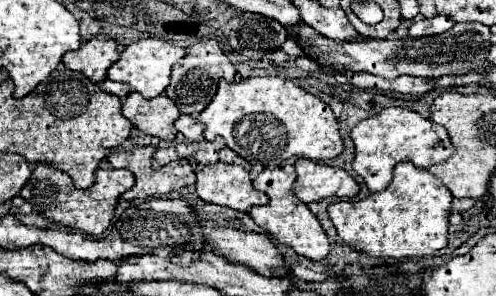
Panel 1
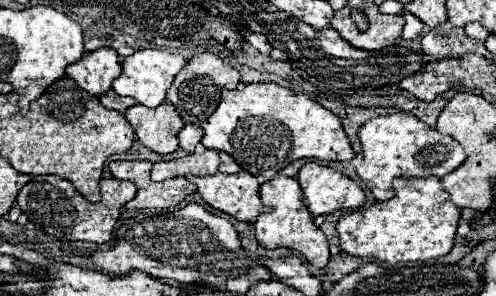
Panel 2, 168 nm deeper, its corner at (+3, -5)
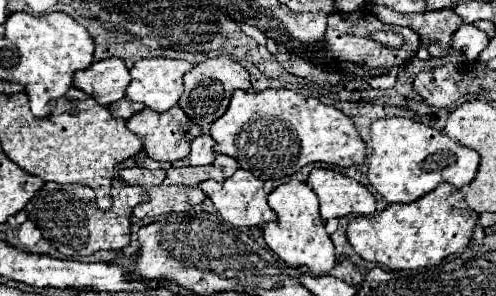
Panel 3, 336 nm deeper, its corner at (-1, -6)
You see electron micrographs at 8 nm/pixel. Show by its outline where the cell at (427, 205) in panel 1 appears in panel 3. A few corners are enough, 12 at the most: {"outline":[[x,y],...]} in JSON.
{"outline":[[441,182],[409,204],[355,216],[367,262],[415,270],[461,254],[477,212]]}

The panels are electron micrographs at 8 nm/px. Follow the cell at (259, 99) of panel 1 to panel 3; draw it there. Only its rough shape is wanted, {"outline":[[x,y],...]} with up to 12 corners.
{"outline":[[287,88],[235,90],[217,154],[261,180],[363,164],[341,110]]}

